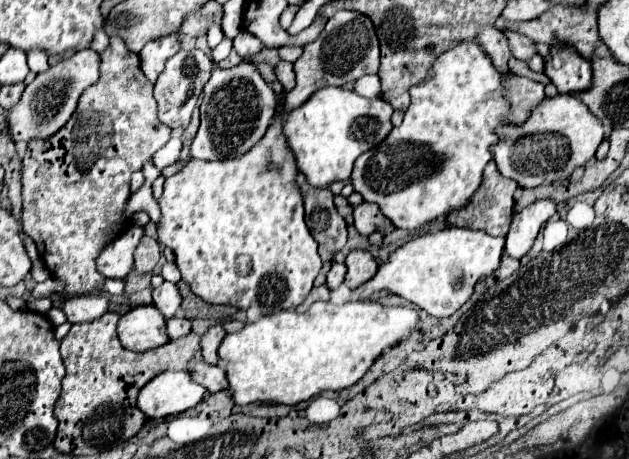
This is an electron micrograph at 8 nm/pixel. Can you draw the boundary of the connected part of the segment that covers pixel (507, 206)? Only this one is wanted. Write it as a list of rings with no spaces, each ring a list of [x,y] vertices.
[[[490,160],[488,166],[484,168],[484,178],[480,188],[474,192],[474,196],[470,198],[470,202],[460,208],[460,210],[452,210],[448,214],[448,224],[450,226],[466,226],[472,230],[484,230],[490,236],[506,236],[508,228],[510,228],[510,220],[512,220],[512,206],[514,206],[514,192],[516,192],[518,184],[510,178],[504,178],[498,168],[496,162]]]

